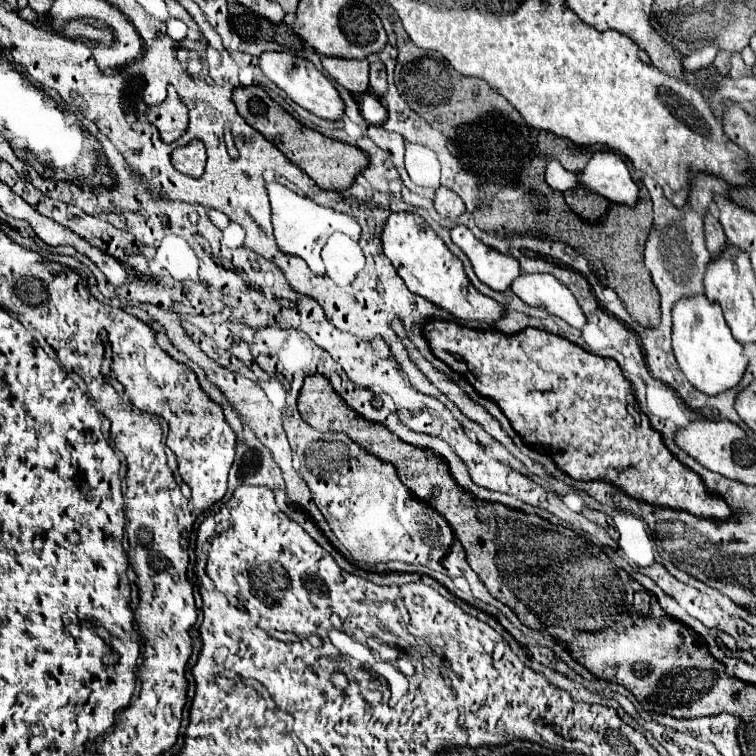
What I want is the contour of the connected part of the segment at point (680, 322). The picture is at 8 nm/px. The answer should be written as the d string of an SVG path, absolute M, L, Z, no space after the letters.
M706 296L680 300L672 310L672 322L674 354L690 384L706 396L718 396L730 388L736 388L748 368L748 358L744 356L742 344L734 340L718 304L710 304Z

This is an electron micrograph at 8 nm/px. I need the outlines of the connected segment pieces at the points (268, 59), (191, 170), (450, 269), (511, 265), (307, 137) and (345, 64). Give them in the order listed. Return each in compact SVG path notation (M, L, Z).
M264 52L258 58L258 64L260 64L262 72L266 74L266 78L272 80L276 86L280 86L298 106L306 108L308 112L312 112L324 120L342 120L346 106L344 106L338 90L322 72L318 72L314 68L312 62L308 62L300 56L288 54L288 52Z
M192 140L186 146L180 146L178 150L172 152L172 164L176 170L192 176L192 178L200 178L204 172L204 164L206 164L206 150L204 144L200 140Z
M394 212L388 216L382 228L382 250L390 258L392 266L396 268L398 276L404 280L410 292L426 296L426 300L434 302L436 306L448 310L456 318L462 320L478 320L492 324L504 312L504 308L480 294L464 274L462 262L446 248L446 244L436 236L436 232L426 224L422 216L416 212Z
M458 224L450 230L452 242L468 256L472 268L480 282L490 286L492 290L506 290L514 276L522 274L518 268L518 260L508 254L500 254L498 250L482 244L466 226Z
M238 86L234 90L234 104L240 116L258 130L266 140L270 140L294 166L304 170L322 190L344 190L352 186L354 176L368 166L368 156L356 146L330 140L316 130L310 130L296 122L282 106L278 106L260 86Z
M322 56L324 70L352 94L364 94L368 90L368 60L346 60Z

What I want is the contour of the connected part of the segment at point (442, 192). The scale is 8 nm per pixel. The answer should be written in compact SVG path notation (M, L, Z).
M440 186L436 190L434 208L444 218L458 218L460 214L464 214L464 202L462 202L462 198L454 190L444 188L444 186Z

